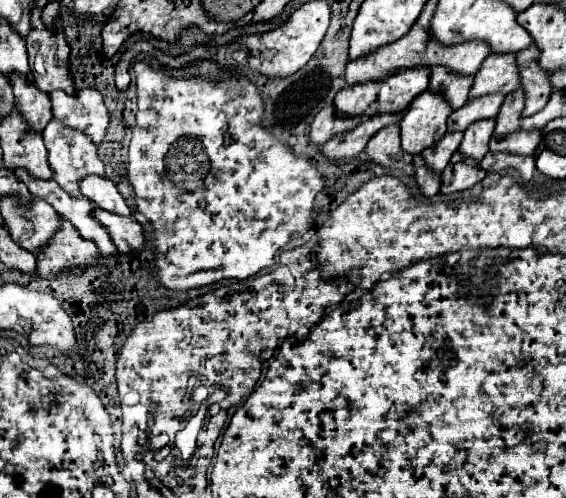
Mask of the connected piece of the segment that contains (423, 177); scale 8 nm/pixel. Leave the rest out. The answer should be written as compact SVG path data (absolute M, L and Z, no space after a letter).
M419 167L415 171L415 181L417 181L419 191L421 191L423 197L429 199L429 197L433 197L433 195L439 193L439 183L441 183L439 173L435 173L435 171L427 169L427 167Z

